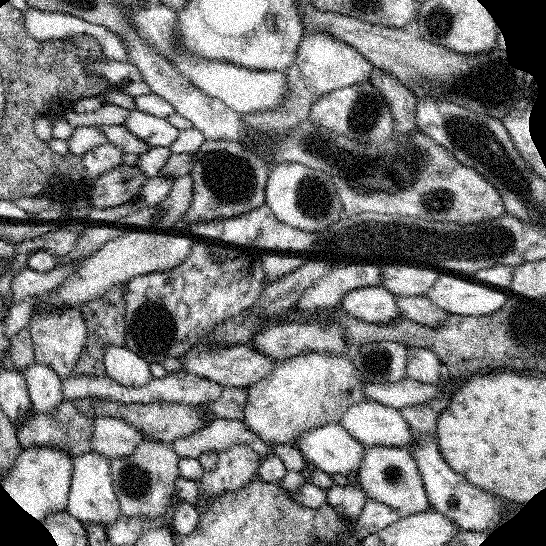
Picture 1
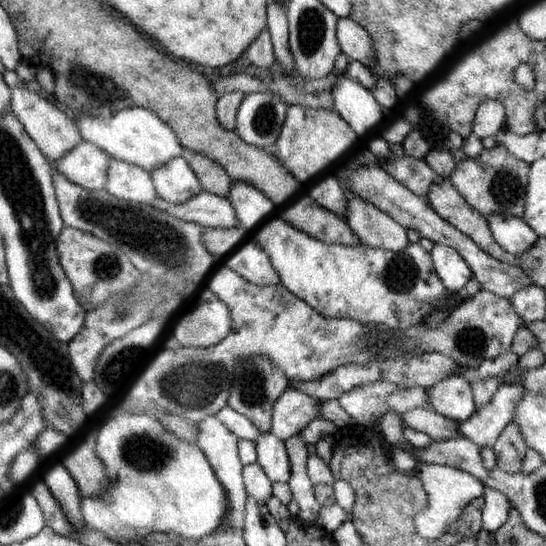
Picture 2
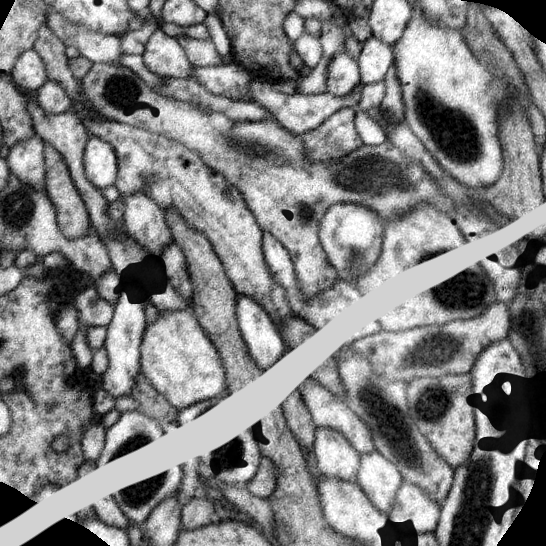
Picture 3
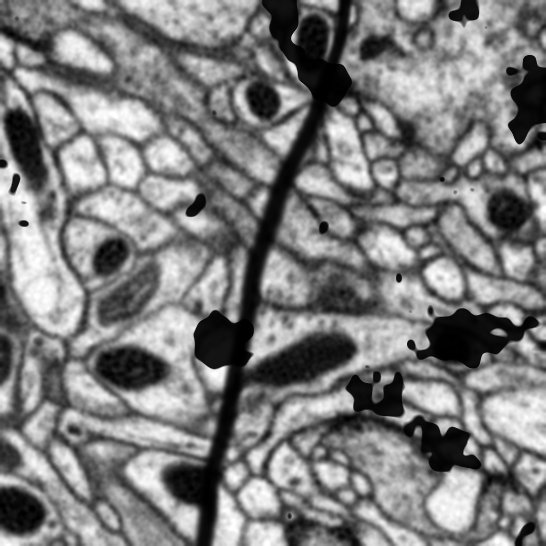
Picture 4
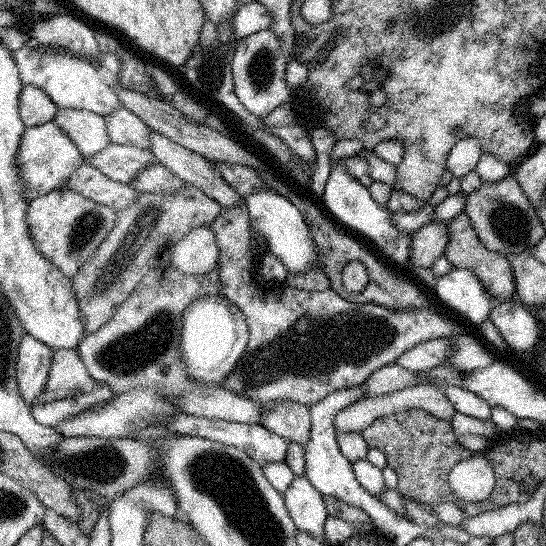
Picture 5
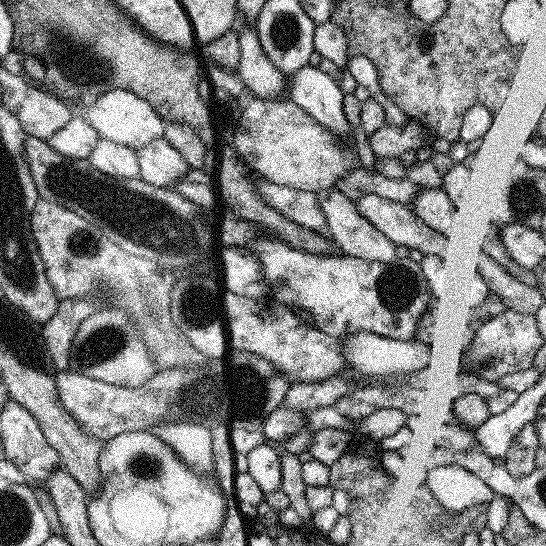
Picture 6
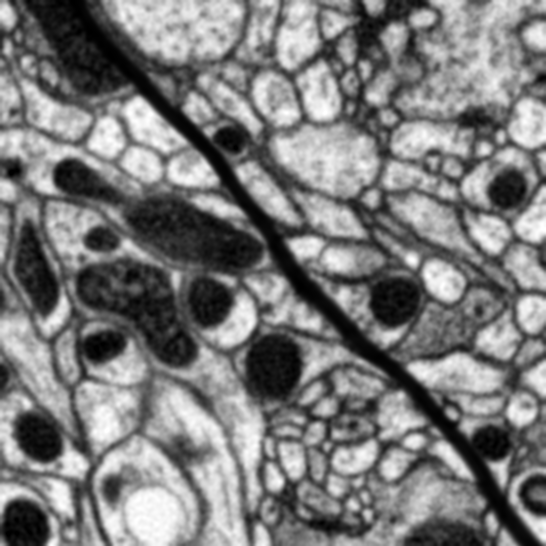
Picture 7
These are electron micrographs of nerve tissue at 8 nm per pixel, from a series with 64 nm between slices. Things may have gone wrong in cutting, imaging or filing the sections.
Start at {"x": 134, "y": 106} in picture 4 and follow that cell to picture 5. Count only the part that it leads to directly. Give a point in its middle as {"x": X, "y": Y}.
{"x": 70, "y": 82}

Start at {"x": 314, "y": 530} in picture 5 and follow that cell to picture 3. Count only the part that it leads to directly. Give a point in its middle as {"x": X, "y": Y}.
{"x": 375, "y": 59}

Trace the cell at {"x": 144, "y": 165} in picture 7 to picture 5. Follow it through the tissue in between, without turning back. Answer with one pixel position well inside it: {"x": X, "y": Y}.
{"x": 87, "y": 129}

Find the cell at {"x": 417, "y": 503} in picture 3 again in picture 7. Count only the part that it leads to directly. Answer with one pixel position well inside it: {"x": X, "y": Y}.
{"x": 107, "y": 138}

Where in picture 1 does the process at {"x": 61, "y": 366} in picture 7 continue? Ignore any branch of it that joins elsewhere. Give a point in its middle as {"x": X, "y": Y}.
{"x": 402, "y": 101}

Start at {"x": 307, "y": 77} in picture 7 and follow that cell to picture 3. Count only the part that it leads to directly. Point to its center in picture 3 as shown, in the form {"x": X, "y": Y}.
{"x": 124, "y": 332}

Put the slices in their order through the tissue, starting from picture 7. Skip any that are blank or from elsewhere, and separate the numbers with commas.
7, 1, 6, 2, 3, 4, 5

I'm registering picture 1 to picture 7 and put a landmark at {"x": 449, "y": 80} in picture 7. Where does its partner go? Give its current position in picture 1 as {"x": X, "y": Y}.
{"x": 245, "y": 539}

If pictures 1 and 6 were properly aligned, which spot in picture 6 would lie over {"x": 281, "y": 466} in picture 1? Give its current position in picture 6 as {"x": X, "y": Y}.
{"x": 365, "y": 107}

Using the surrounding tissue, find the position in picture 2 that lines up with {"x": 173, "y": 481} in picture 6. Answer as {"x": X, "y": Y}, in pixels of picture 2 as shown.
{"x": 167, "y": 469}

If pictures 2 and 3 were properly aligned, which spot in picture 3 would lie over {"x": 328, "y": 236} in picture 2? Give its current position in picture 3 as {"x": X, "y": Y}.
{"x": 200, "y": 246}

